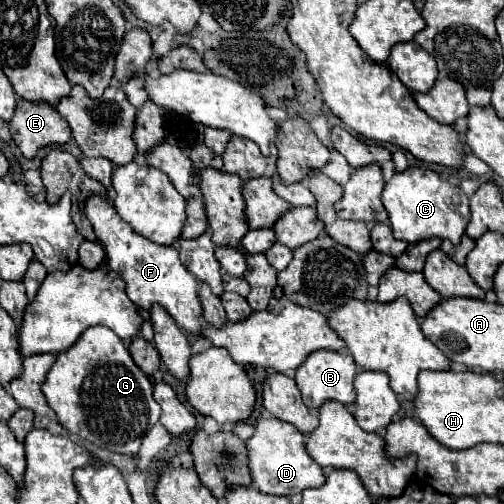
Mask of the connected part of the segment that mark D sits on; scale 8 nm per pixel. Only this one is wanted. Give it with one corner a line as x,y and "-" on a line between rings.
260,416
254,424
254,434
246,440
248,466
252,474
252,486
264,494
300,494
306,488
324,484
322,468
308,456
304,446
304,434
288,422
272,416

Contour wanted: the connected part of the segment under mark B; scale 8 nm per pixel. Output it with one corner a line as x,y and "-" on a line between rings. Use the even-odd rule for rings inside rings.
316,350
296,368
296,384
302,392
302,400
306,402
310,410
320,408
326,400
352,404
354,402
354,388
352,388
354,376
356,376
356,364
352,356
346,352
332,352
332,350

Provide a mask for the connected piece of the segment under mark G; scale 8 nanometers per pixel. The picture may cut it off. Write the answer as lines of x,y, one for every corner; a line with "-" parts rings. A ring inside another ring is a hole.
106,326
86,328
82,332
82,336
74,342
74,346
56,354
56,362
46,374
42,392
44,392
50,408
56,412
60,424
66,430
78,434
82,440
86,440
98,448
106,448
110,452
136,454
144,436
160,418
160,406
152,398
152,382
134,364
124,342
114,332
110,332
110,328
106,328

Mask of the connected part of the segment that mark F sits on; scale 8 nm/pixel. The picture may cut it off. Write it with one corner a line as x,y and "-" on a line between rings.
90,194
86,200
86,216
94,226
94,232
100,240
100,244
106,248
106,264
110,270
114,270
118,276
126,282
126,294
128,298
140,306
150,308
154,302
164,306
166,312
176,320
180,328
192,334
202,332
202,306
198,298
198,280
194,274
186,272
182,260
178,258
178,250
174,246
162,246
146,240
144,236
138,236
130,224
126,224
114,204
100,194

